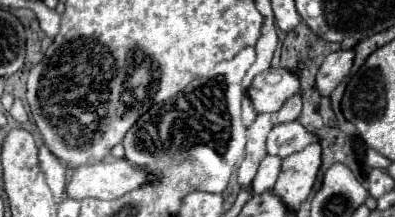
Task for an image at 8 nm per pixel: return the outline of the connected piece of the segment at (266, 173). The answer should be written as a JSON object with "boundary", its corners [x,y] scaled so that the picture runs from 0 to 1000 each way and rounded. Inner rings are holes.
{"boundary":[[[673,719],[648,793],[648,820],[638,839],[638,866],[648,894],[663,894],[673,876],[684,876],[709,802],[709,765],[714,765],[714,728],[704,719]]]}

